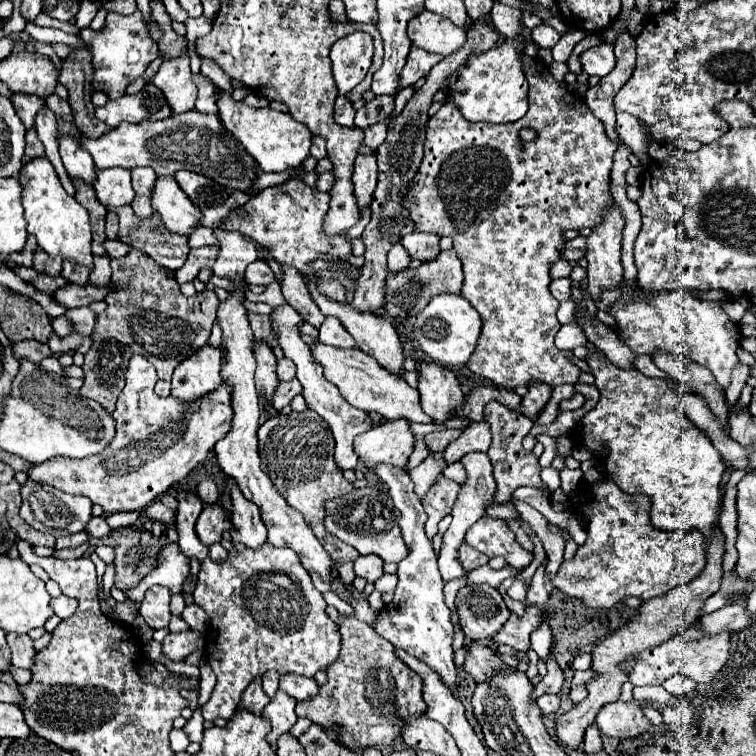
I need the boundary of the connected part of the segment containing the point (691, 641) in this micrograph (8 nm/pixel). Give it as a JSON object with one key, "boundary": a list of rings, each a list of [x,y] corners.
{"boundary":[[[700,623],[690,625],[686,631],[670,637],[666,643],[640,653],[634,661],[626,661],[626,673],[632,685],[660,685],[668,677],[682,673],[694,679],[696,683],[710,683],[716,673],[726,665],[730,657],[730,633],[724,631],[714,637],[702,637],[698,627]]]}

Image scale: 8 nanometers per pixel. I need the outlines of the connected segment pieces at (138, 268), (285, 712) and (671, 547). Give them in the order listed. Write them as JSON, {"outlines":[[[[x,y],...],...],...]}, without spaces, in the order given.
{"outlines":[[[[132,249],[126,257],[122,259],[112,259],[112,279],[124,283],[124,289],[110,293],[106,297],[108,309],[104,313],[100,313],[98,317],[89,306],[68,309],[65,317],[70,320],[73,325],[73,333],[82,333],[85,337],[92,334],[92,349],[84,355],[84,385],[80,387],[80,395],[98,401],[108,413],[114,413],[114,403],[120,395],[120,391],[124,389],[124,371],[128,367],[128,361],[134,353],[144,355],[146,351],[150,351],[150,363],[156,367],[158,379],[162,381],[170,381],[172,371],[176,369],[176,365],[180,365],[186,357],[190,357],[192,353],[196,353],[202,345],[206,345],[208,337],[210,337],[210,329],[216,317],[216,309],[218,309],[218,301],[216,301],[216,293],[214,291],[206,291],[202,295],[194,295],[194,297],[184,297],[180,293],[180,287],[174,279],[166,277],[164,269],[150,259],[148,255],[144,255],[138,249]]],[[[278,689],[276,695],[270,699],[270,703],[264,707],[262,715],[264,715],[266,719],[270,719],[270,723],[272,723],[272,731],[270,731],[268,737],[266,737],[272,747],[276,745],[278,737],[284,735],[284,733],[288,733],[288,729],[296,723],[298,715],[294,713],[294,707],[296,707],[296,701],[290,699],[290,697],[288,697],[286,693],[282,693],[280,689]]],[[[600,479],[596,483],[584,483],[584,487],[570,501],[572,511],[578,511],[586,517],[586,543],[576,551],[570,561],[564,561],[550,581],[562,593],[582,601],[590,609],[606,611],[616,603],[622,603],[626,597],[652,599],[668,593],[674,587],[686,585],[700,575],[706,565],[706,537],[700,531],[660,531],[650,523],[648,509],[652,501],[646,495],[628,495],[618,489],[610,479]]]]}

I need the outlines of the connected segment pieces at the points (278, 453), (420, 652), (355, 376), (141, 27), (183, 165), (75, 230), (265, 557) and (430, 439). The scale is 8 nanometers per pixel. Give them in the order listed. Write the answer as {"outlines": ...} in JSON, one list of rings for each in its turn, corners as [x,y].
{"outlines":[[[[292,411],[290,415],[270,417],[258,429],[258,445],[264,473],[272,479],[274,487],[284,495],[284,499],[306,517],[306,523],[316,533],[318,541],[326,547],[328,555],[334,561],[354,561],[360,553],[354,547],[332,537],[324,529],[324,501],[328,497],[340,497],[344,493],[354,491],[354,485],[344,479],[342,471],[334,461],[334,439],[326,421],[314,411]]],[[[378,465],[374,473],[388,485],[390,497],[396,509],[402,513],[400,531],[404,543],[408,545],[408,555],[398,563],[400,581],[394,591],[394,601],[384,607],[384,613],[376,623],[376,633],[392,641],[392,645],[402,647],[406,653],[430,665],[450,689],[456,689],[456,667],[454,667],[454,651],[452,651],[454,631],[450,623],[450,609],[444,603],[444,593],[442,593],[444,581],[438,571],[432,543],[424,533],[426,513],[422,509],[418,495],[414,493],[414,485],[408,473],[402,467]]],[[[322,343],[312,347],[314,359],[324,365],[324,375],[332,381],[342,397],[362,411],[380,413],[384,419],[408,419],[416,423],[432,423],[430,415],[426,415],[420,407],[420,393],[418,389],[410,387],[402,377],[394,377],[394,373],[382,369],[374,357],[362,353],[360,349],[336,349]]],[[[134,11],[132,15],[118,15],[108,13],[106,15],[106,29],[104,31],[92,31],[90,27],[80,31],[80,37],[90,45],[94,55],[94,91],[106,91],[110,99],[122,97],[126,87],[142,77],[148,63],[152,63],[158,57],[158,45],[150,41],[150,33],[146,33],[146,23],[142,21],[142,13]]],[[[196,109],[182,115],[172,115],[162,121],[142,121],[136,125],[122,123],[100,139],[82,139],[82,147],[94,157],[98,169],[134,169],[144,165],[152,167],[156,175],[174,175],[180,169],[188,169],[218,181],[226,191],[252,193],[254,179],[260,171],[250,153],[240,149],[238,143],[224,131],[216,115],[200,113]]],[[[38,157],[26,163],[18,173],[18,181],[24,189],[22,207],[28,221],[28,233],[38,239],[38,245],[50,257],[74,259],[80,265],[92,267],[92,251],[90,251],[92,233],[90,233],[88,211],[64,191],[52,163],[46,157]]],[[[266,543],[262,549],[244,549],[242,553],[228,553],[224,561],[212,561],[206,557],[200,563],[198,585],[194,589],[194,603],[210,617],[206,663],[214,669],[218,683],[212,691],[210,701],[202,707],[204,719],[216,717],[230,719],[238,707],[240,695],[254,677],[264,675],[268,669],[276,669],[280,675],[296,673],[314,677],[318,669],[328,667],[336,661],[340,651],[340,633],[336,623],[326,615],[326,601],[318,589],[314,589],[308,571],[292,549],[282,549]]],[[[444,429],[444,431],[436,431],[436,433],[428,433],[424,437],[424,441],[430,447],[430,451],[444,451],[446,445],[450,441],[454,441],[458,435],[460,435],[458,429]]]]}

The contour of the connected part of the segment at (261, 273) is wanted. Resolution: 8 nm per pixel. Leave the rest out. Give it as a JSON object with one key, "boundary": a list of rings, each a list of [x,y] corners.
{"boundary":[[[254,261],[246,267],[246,273],[244,273],[244,281],[248,285],[270,285],[274,281],[274,273],[272,269],[268,267],[266,261]]]}

